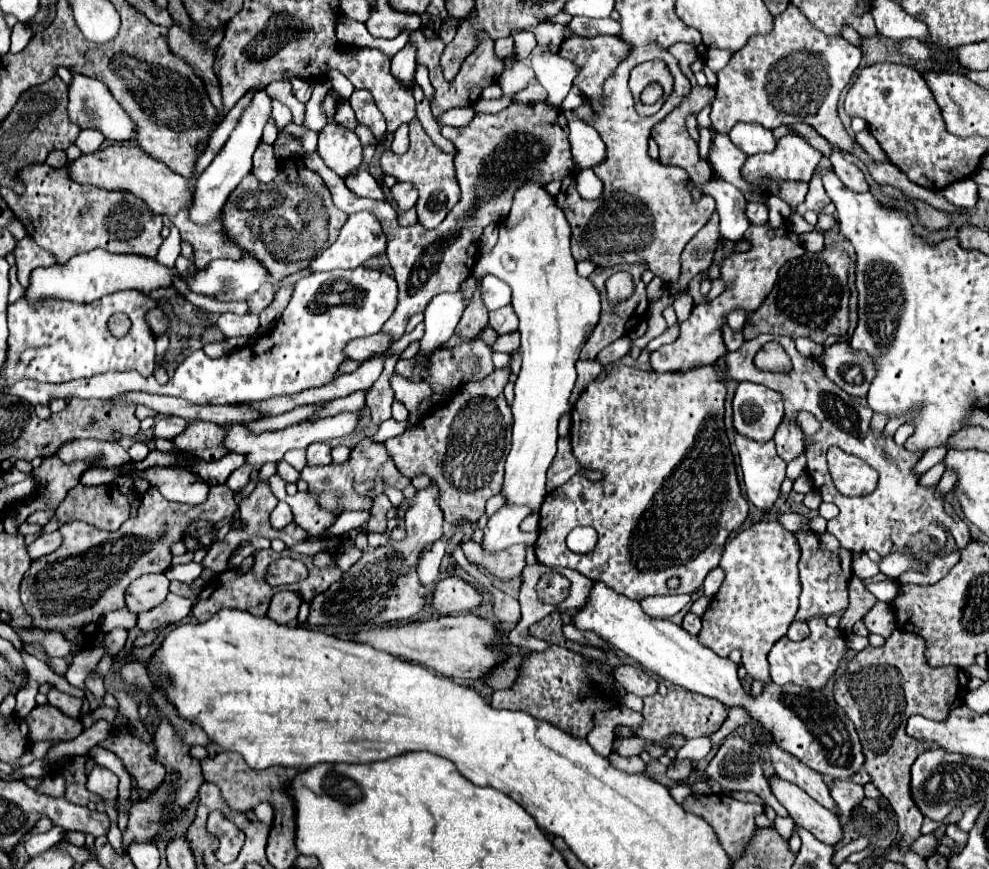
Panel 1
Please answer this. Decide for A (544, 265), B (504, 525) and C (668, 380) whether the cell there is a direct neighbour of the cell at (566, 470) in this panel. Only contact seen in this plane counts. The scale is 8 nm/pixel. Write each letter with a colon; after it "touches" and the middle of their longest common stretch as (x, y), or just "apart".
A: touches (550, 464)
B: apart
C: touches (579, 473)

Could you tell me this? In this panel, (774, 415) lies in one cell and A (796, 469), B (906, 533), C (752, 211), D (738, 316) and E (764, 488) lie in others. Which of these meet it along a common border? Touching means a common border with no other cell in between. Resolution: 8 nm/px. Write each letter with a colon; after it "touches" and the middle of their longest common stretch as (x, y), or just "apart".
A: apart
B: touches (771, 390)
C: apart
D: apart
E: touches (753, 440)

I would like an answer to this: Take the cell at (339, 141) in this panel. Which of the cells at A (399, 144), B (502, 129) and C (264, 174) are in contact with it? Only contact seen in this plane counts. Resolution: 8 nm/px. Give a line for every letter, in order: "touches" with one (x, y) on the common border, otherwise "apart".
A: apart
B: touches (329, 167)
C: apart

